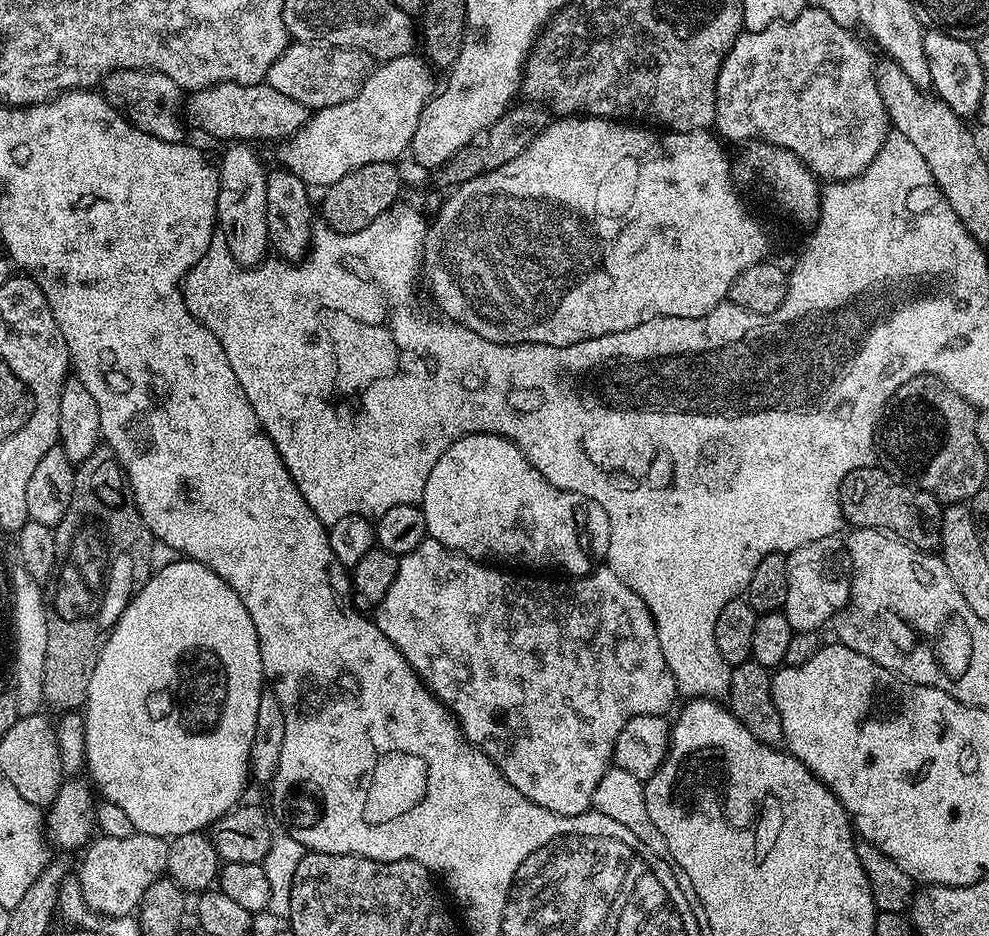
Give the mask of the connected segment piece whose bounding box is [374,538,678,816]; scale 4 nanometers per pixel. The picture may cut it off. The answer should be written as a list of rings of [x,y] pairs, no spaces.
[[[425,538],[414,550],[410,550],[405,556],[399,557],[399,561],[398,574],[394,574],[394,582],[390,582],[390,590],[386,590],[386,598],[382,598],[382,602],[375,605],[374,608],[374,612],[376,612],[374,613],[374,619],[378,630],[382,630],[382,634],[386,634],[386,638],[390,638],[390,642],[394,642],[394,646],[400,651],[402,658],[406,658],[406,662],[410,662],[410,666],[416,671],[417,676],[423,680],[424,685],[426,685],[428,689],[443,702],[445,708],[455,716],[457,724],[459,724],[460,729],[464,731],[464,737],[476,748],[489,756],[494,762],[494,766],[498,766],[498,770],[506,778],[506,782],[510,782],[510,786],[514,786],[514,790],[518,790],[518,794],[522,794],[530,802],[534,802],[538,806],[542,806],[554,814],[577,816],[578,814],[589,811],[589,809],[592,808],[594,789],[598,787],[598,782],[602,782],[602,774],[606,774],[612,764],[614,742],[618,738],[622,726],[626,726],[626,722],[630,722],[630,718],[634,718],[635,716],[664,716],[665,713],[667,713],[667,708],[670,707],[675,700],[678,700],[676,679],[670,670],[670,666],[666,666],[666,658],[662,658],[662,646],[658,646],[656,623],[652,620],[652,615],[646,606],[646,602],[642,602],[642,598],[638,598],[638,594],[634,594],[634,590],[630,590],[630,586],[626,586],[626,582],[622,582],[622,578],[618,578],[618,574],[614,574],[606,566],[597,567],[595,570],[589,572],[588,575],[577,576],[575,578],[544,578],[548,580],[539,580],[539,578],[536,577],[539,575],[536,574],[511,576],[511,574],[508,573],[511,571],[501,570],[496,566],[489,566],[487,563],[478,560],[469,560],[467,556],[461,556],[459,552],[451,552],[446,546],[442,546],[442,542],[431,538]]]

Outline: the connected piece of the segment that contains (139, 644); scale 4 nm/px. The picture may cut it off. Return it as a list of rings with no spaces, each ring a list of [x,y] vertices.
[[[181,558],[170,566],[155,569],[151,574],[153,576],[145,584],[143,581],[135,589],[126,610],[118,618],[118,622],[108,634],[107,642],[102,646],[98,666],[94,666],[94,678],[90,678],[88,702],[83,713],[85,756],[87,771],[92,771],[92,780],[100,787],[102,794],[100,796],[105,801],[120,806],[123,813],[133,822],[136,832],[147,836],[171,838],[211,829],[216,821],[221,820],[226,813],[241,803],[240,795],[243,794],[244,787],[250,784],[248,770],[250,744],[254,742],[254,725],[258,722],[258,702],[260,693],[266,688],[266,677],[254,622],[250,622],[250,614],[246,614],[242,598],[238,598],[238,594],[234,594],[234,590],[230,590],[230,586],[226,586],[226,582],[222,582],[222,578],[214,574],[214,570],[202,566],[196,560]]]

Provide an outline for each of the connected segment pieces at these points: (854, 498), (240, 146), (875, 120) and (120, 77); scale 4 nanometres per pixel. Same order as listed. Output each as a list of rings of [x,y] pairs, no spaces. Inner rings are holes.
[[[880,466],[859,468],[846,478],[840,487],[840,505],[845,521],[852,528],[881,528],[901,536],[916,548],[936,550],[942,534],[942,504],[934,494],[914,488],[903,479]]]
[[[244,142],[227,145],[224,157],[218,160],[220,185],[216,203],[216,223],[224,237],[232,259],[242,266],[255,266],[269,255],[268,223],[266,222],[266,178],[268,172],[256,157],[255,147]]]
[[[811,6],[805,8],[802,14],[798,14],[798,18],[786,20],[783,24],[771,24],[766,30],[758,30],[757,32],[741,31],[740,36],[734,42],[734,46],[726,54],[718,74],[715,131],[725,141],[763,142],[784,148],[787,152],[794,153],[813,174],[824,182],[849,180],[855,176],[860,176],[866,170],[866,166],[870,166],[870,162],[874,162],[878,150],[882,150],[882,146],[890,134],[890,121],[886,106],[882,102],[882,94],[878,92],[877,61],[872,60],[867,46],[855,36],[856,34],[853,29],[843,28],[838,22],[834,22],[834,18],[830,18],[830,14],[826,14],[822,9]]]
[[[123,68],[105,75],[102,95],[138,130],[146,130],[146,134],[154,134],[154,138],[162,138],[162,142],[181,142],[185,139],[182,89],[176,85],[174,78],[166,78],[166,74],[145,68]]]

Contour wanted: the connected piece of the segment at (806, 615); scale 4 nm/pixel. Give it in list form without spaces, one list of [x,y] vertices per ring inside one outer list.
[[[839,535],[818,538],[818,542],[795,548],[788,556],[788,589],[782,609],[793,632],[815,632],[823,629],[823,624],[847,605],[851,585],[846,544]]]

